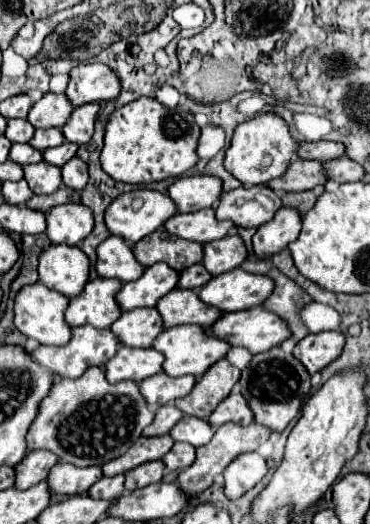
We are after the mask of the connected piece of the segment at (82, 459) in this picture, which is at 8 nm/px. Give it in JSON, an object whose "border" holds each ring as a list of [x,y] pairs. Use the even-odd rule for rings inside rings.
{"border":[[[90,367],[78,379],[60,379],[52,385],[50,393],[40,401],[38,415],[26,433],[26,443],[30,451],[52,451],[62,463],[76,467],[102,465],[126,453],[152,419],[154,413],[148,411],[134,381],[110,385],[104,369]]]}

